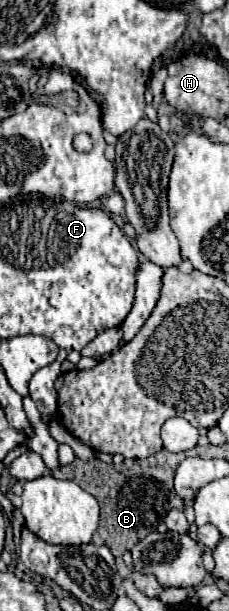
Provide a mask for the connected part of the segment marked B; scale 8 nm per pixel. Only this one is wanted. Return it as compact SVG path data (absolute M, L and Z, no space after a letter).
M161 449L157 455L147 459L123 461L123 469L119 469L115 463L103 463L99 459L75 459L71 465L55 469L55 477L77 483L97 499L101 507L101 521L93 533L93 543L107 545L115 557L121 557L125 551L133 549L135 543L147 537L147 533L157 531L167 509L183 509L183 501L173 491L175 469L185 459L179 455L181 453L169 453Z

